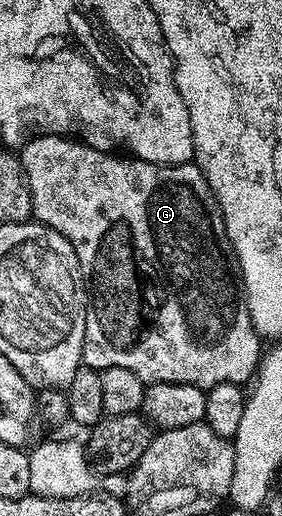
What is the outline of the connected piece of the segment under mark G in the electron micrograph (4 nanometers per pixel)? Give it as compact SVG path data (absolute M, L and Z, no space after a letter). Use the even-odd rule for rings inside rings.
M34 136L23 148L18 152L20 165L24 167L24 176L28 180L28 189L30 190L30 198L32 199L32 214L39 223L44 224L47 228L54 229L58 234L62 234L62 238L66 238L66 242L70 242L70 246L74 246L74 250L80 259L80 269L84 275L86 291L90 297L88 305L88 313L86 314L86 334L84 335L84 359L83 363L89 368L102 369L110 366L122 366L126 370L134 370L134 374L138 374L138 378L144 380L145 385L157 384L158 382L178 382L179 384L189 384L190 386L198 386L202 389L210 389L219 384L238 384L247 385L249 381L255 377L262 359L262 338L254 330L254 322L250 322L250 310L248 309L248 299L244 297L244 285L240 275L240 265L236 259L236 252L232 248L230 238L226 234L226 226L222 218L222 210L220 204L216 201L216 196L210 190L210 186L204 177L204 171L197 168L195 163L187 164L151 164L145 160L137 160L127 154L113 154L111 152L99 152L97 148L91 148L89 144L83 143L75 138L67 136Z

